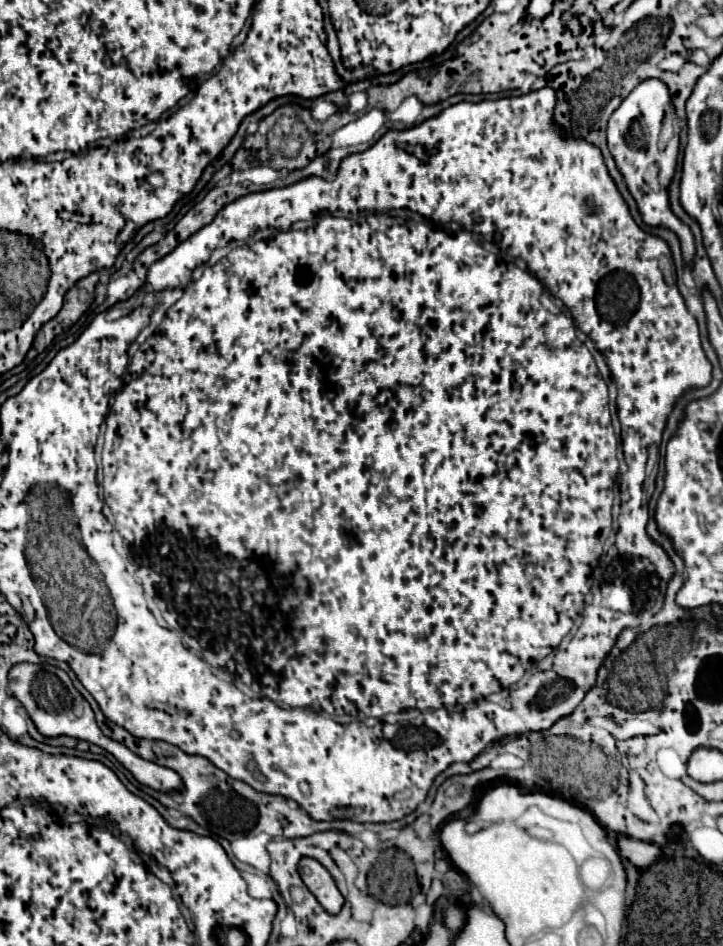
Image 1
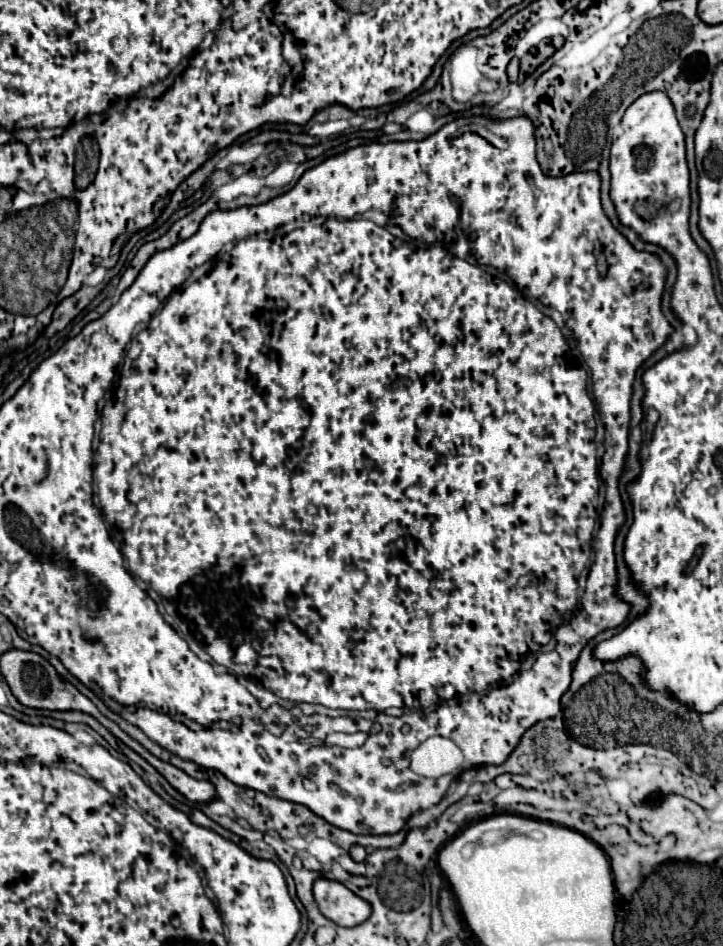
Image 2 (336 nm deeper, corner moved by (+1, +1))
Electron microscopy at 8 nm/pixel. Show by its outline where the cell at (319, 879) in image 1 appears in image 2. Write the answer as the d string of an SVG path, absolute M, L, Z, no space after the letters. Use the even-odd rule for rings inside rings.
M317 878L317 882L313 882L313 894L319 912L339 926L357 926L371 914L371 906L341 882Z

